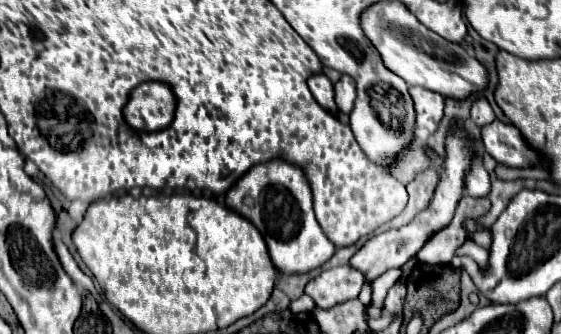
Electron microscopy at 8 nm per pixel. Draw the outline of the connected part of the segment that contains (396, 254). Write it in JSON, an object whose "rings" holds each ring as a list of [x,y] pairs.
{"rings":[[[458,130],[456,134],[450,134],[446,138],[446,158],[444,158],[444,170],[440,172],[440,184],[434,192],[434,198],[426,210],[422,210],[408,226],[402,226],[400,230],[388,230],[384,234],[378,234],[370,238],[364,246],[350,258],[350,266],[358,268],[366,280],[376,280],[380,274],[384,274],[390,268],[400,268],[404,262],[408,262],[412,256],[418,254],[418,250],[424,246],[424,242],[436,232],[448,226],[448,222],[454,216],[456,204],[462,198],[464,192],[464,176],[472,164],[472,150],[464,138],[464,130]]]}

